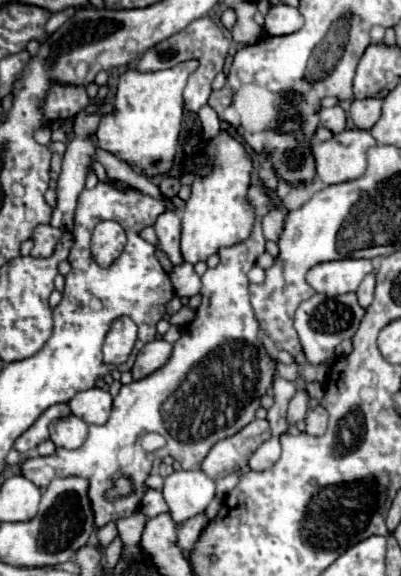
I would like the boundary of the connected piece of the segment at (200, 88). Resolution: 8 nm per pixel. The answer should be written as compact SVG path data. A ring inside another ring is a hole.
M204 16L204 18L200 18L200 20L194 20L188 28L176 32L176 34L170 36L168 40L162 40L162 42L158 42L156 46L152 46L150 50L146 50L136 68L142 70L142 72L152 72L152 70L172 68L174 64L184 62L184 60L190 60L190 58L198 58L198 60L200 60L200 66L198 66L198 70L188 78L188 90L184 90L184 106L186 106L186 110L198 112L198 110L208 102L208 96L210 96L210 92L212 92L210 84L212 84L214 76L216 76L218 72L222 72L224 58L226 58L230 46L228 38L223 28L220 28L216 22L212 22L208 16Z

